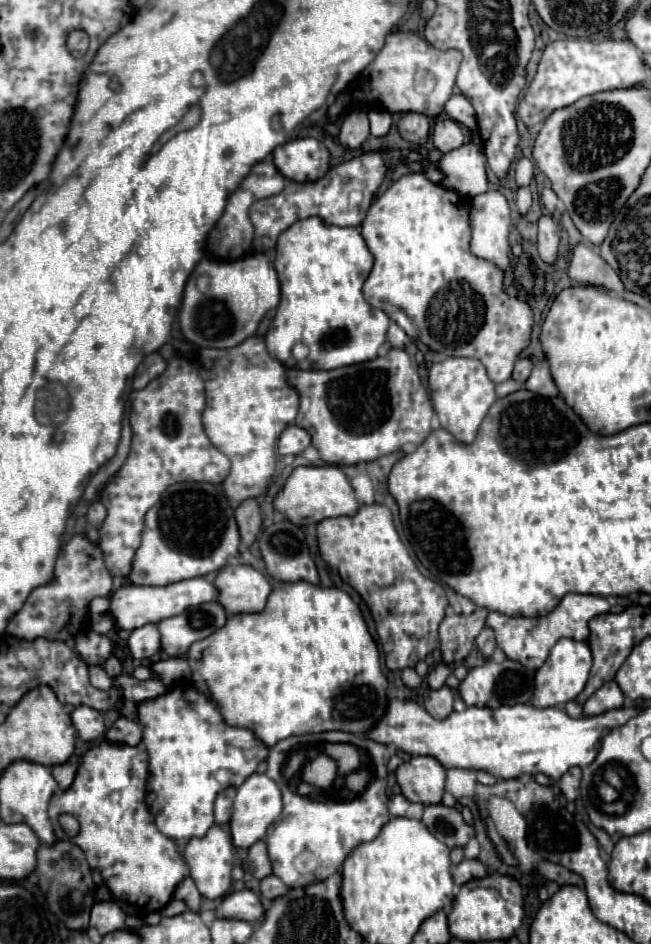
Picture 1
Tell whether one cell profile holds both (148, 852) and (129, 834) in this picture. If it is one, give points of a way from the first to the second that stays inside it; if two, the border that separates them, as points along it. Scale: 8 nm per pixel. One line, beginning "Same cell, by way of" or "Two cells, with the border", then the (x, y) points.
Same cell, by way of (130, 854)

